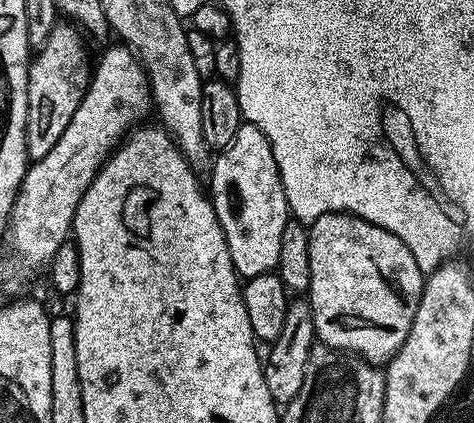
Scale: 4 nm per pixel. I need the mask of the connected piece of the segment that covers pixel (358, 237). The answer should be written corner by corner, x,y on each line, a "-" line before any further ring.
329,211
315,223
309,224
308,230
308,261
312,264
308,298
317,342
323,347
334,347
337,351
349,351
351,355
358,355
375,365
385,364
406,344
416,309
420,305
424,272
420,265
416,265
416,257
412,257
408,245
404,245
396,233
388,233
388,229
344,211

